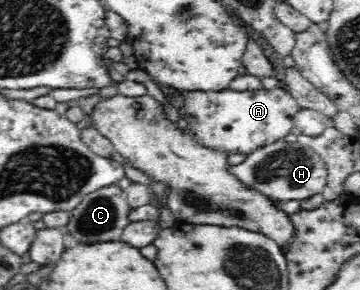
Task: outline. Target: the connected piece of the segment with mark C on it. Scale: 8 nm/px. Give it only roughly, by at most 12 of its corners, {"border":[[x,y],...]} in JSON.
{"border":[[94,191],[62,227],[80,245],[118,242],[131,222],[127,193]]}

